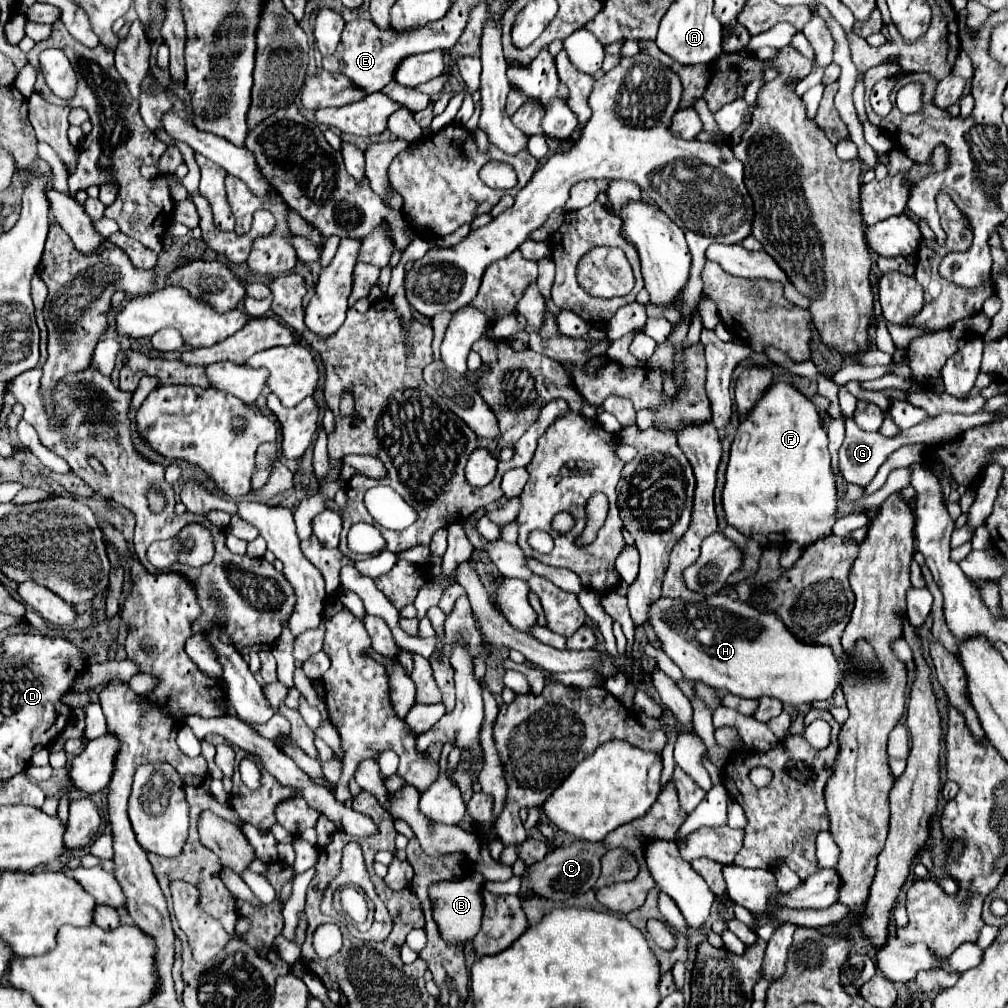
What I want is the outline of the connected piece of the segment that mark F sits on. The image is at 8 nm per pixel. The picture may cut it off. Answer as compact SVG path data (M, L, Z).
M772 384L762 402L758 402L744 422L740 422L730 450L726 484L722 490L722 508L726 522L746 538L756 540L760 546L796 542L806 548L818 538L832 534L832 524L836 520L836 484L828 452L828 436L822 428L816 406L790 384Z

